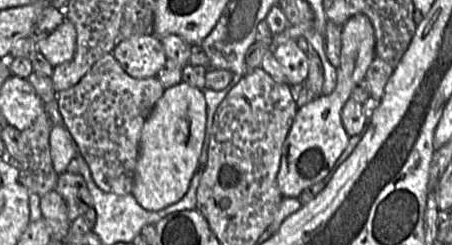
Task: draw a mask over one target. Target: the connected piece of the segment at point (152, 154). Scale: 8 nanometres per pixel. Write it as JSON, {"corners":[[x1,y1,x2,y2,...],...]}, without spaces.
{"corners":[[180,82,165,89,141,132,132,194,146,210,157,211,186,194,201,155,207,120,207,104,201,89]]}

